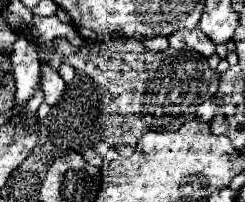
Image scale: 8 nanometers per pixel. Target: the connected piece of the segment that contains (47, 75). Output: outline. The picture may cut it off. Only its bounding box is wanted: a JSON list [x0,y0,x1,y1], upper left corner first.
[40,63,64,105]

